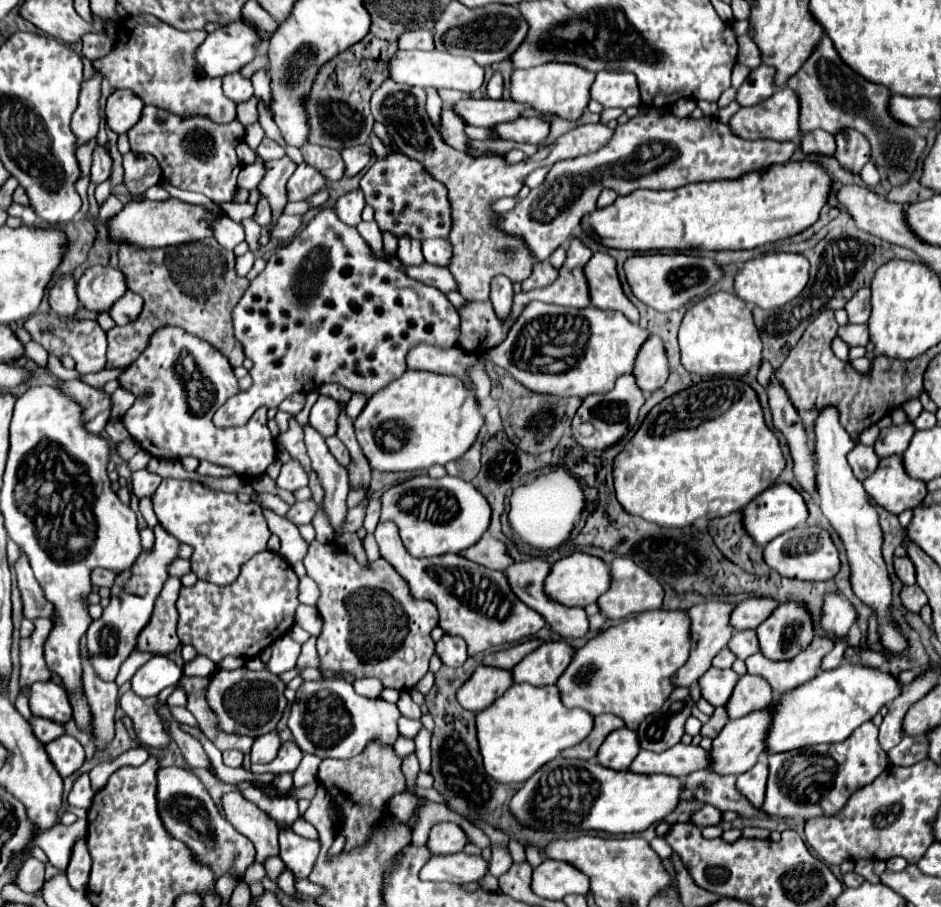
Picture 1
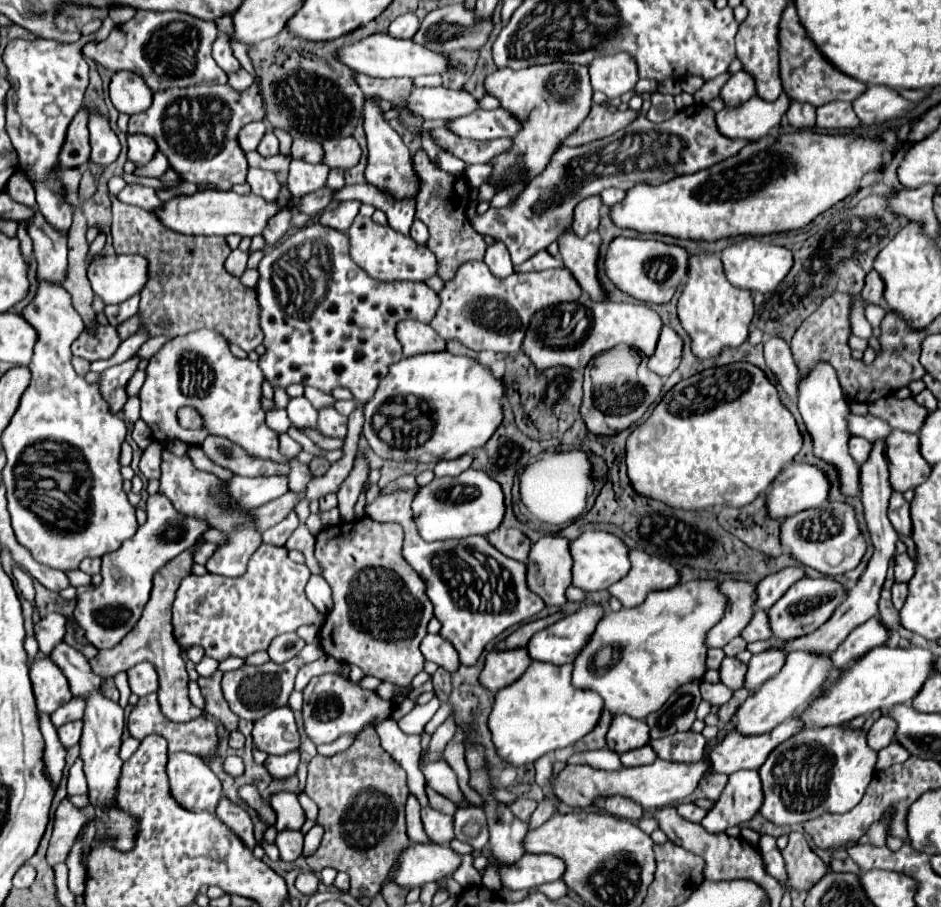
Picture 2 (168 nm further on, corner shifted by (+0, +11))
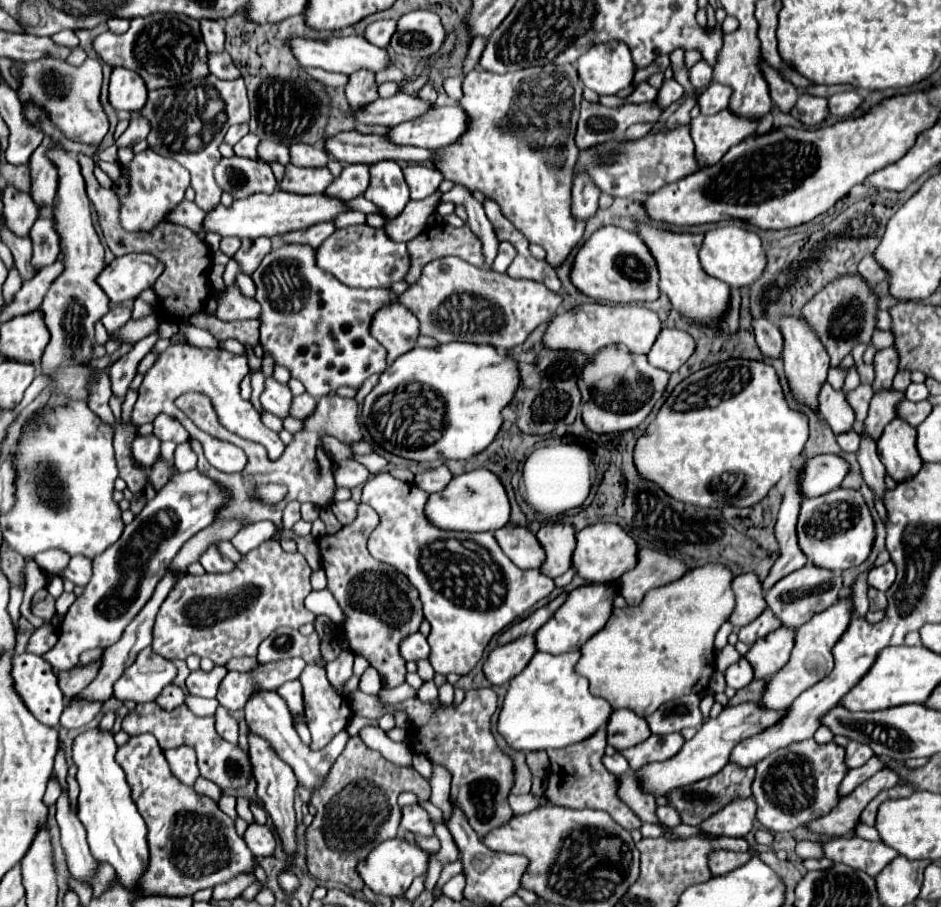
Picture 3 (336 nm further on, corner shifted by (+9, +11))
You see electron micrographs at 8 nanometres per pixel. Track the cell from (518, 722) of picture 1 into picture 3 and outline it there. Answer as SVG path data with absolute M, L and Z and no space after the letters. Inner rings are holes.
M536 652L530 664L510 680L504 706L498 716L498 730L512 748L532 752L548 748L566 748L590 738L604 726L612 714L610 702L592 696L588 680L574 672L580 652L552 656Z

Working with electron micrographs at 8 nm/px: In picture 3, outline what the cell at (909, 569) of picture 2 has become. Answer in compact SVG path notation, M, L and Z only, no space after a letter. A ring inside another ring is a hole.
M892 562L878 566L878 568L872 568L868 572L868 584L880 592L886 592L894 580L896 580L896 566Z

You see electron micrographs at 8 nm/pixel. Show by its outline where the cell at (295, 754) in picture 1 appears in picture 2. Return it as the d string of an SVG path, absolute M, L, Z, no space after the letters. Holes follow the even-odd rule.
M291 752L291 754L283 754L283 756L267 756L265 760L265 768L271 772L273 778L289 778L295 774L299 764L299 754Z

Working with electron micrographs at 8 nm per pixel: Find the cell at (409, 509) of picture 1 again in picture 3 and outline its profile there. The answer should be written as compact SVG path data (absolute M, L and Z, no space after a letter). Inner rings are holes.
M478 468L452 478L442 492L430 494L426 502L426 516L442 530L494 532L510 522L510 500L498 476L486 468Z

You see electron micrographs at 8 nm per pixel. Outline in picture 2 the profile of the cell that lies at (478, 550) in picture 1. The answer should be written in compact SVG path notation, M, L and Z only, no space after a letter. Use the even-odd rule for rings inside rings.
M497 528L493 532L487 534L487 540L491 542L491 546L495 546L501 554L525 562L529 548L531 548L531 540L517 528Z

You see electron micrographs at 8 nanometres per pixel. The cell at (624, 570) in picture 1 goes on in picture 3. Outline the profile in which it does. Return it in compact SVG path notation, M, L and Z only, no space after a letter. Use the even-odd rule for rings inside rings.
M642 548L638 558L638 566L618 580L618 590L628 606L638 606L648 590L676 582L688 572L682 560L652 548Z

